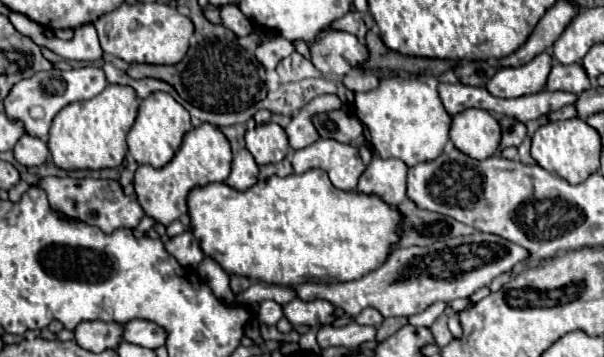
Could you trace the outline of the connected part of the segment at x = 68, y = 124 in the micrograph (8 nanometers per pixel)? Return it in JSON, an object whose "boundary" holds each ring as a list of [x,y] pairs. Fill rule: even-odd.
{"boundary":[[[108,84],[96,98],[68,104],[58,112],[50,126],[48,148],[56,166],[64,170],[100,170],[118,168],[126,156],[126,134],[138,112],[138,96],[130,86]]]}

